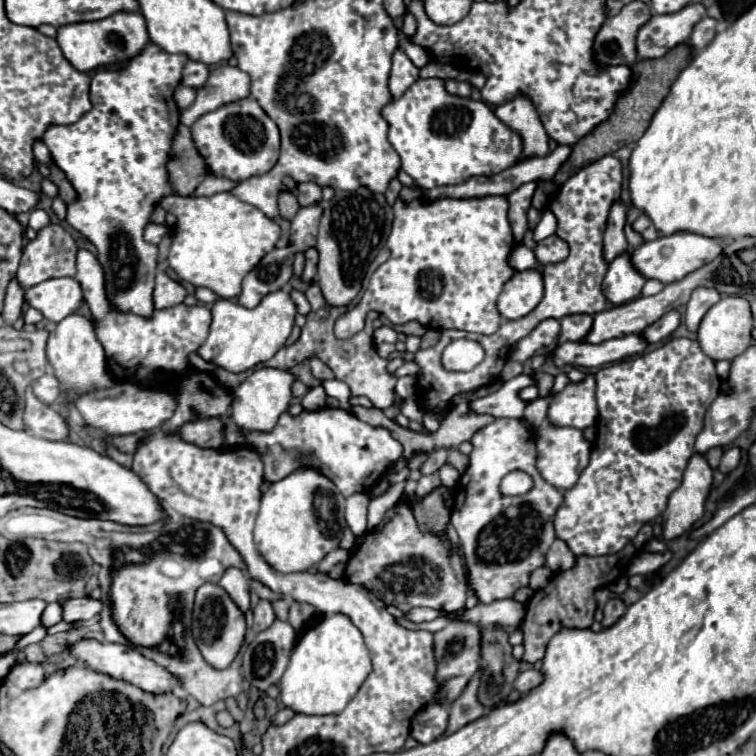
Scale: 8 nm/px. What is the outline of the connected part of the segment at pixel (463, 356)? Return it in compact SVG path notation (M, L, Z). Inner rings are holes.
M455 340L451 342L441 356L441 364L445 370L473 370L481 360L485 358L485 350L479 342L475 340Z

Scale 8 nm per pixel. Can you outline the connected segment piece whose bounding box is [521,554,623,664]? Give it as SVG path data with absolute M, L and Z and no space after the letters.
M611 554L611 556L579 556L577 564L571 570L565 572L557 572L551 582L537 590L531 600L529 600L529 608L525 614L525 620L521 624L521 632L523 632L523 646L525 646L525 654L523 660L535 664L537 660L543 660L545 650L549 640L561 630L561 628L589 628L593 624L593 614L595 614L595 590L603 586L603 572L605 570L621 570L621 560L617 562L619 554Z

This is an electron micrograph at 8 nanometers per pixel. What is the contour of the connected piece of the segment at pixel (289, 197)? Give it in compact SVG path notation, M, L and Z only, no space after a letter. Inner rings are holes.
M283 190L283 192L279 194L279 214L281 214L283 218L291 220L291 218L297 214L299 208L301 208L301 206L299 206L299 202L297 202L297 196L295 196L291 190Z

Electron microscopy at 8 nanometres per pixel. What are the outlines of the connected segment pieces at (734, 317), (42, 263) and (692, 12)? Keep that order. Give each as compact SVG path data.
M723 296L703 316L697 330L697 340L709 358L733 360L735 356L739 356L739 352L743 352L751 344L751 328L753 328L753 318L751 318L749 302L743 296Z
M47 224L45 228L41 228L35 236L35 240L29 240L27 246L23 248L23 256L21 256L21 264L17 270L17 280L23 288L35 286L43 280L49 278L61 278L61 276L75 276L77 268L75 268L75 258L77 258L77 244L73 240L73 236L59 224Z
M687 4L673 14L653 14L637 34L639 58L659 58L673 46L685 44L705 12L703 4Z

